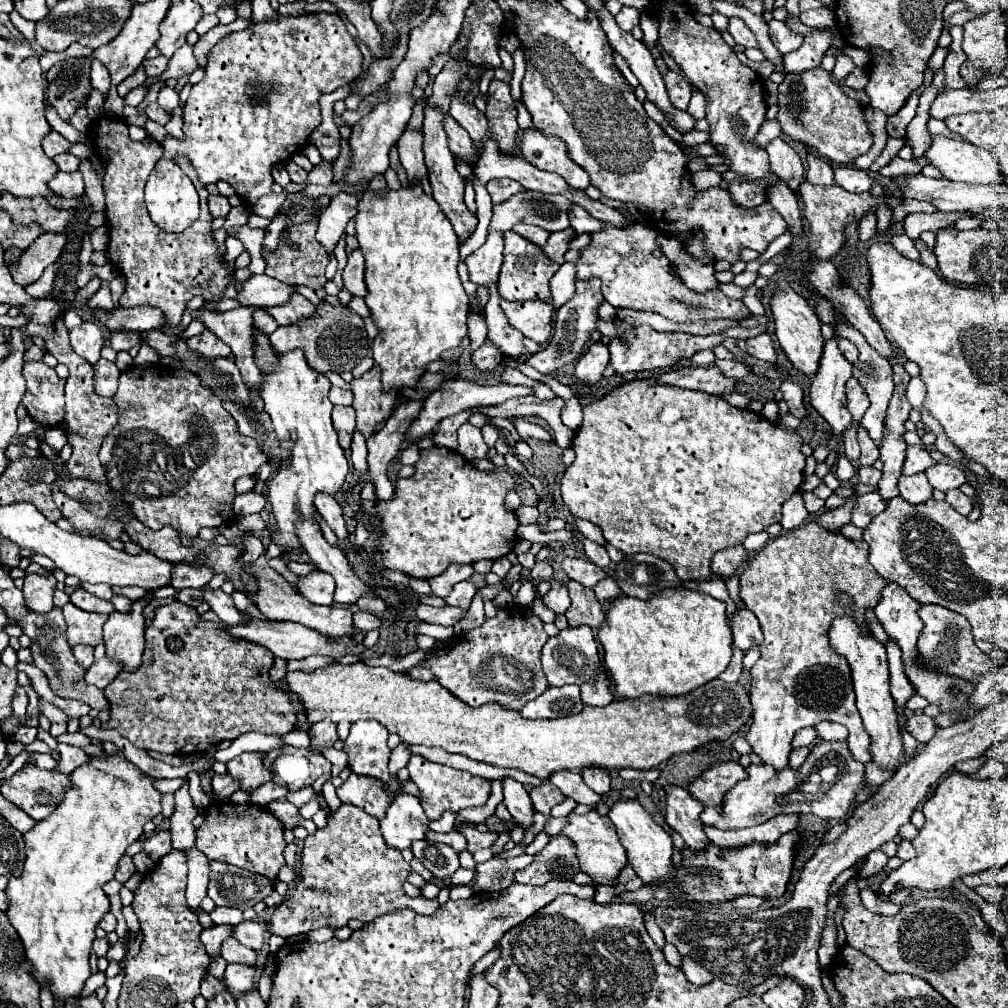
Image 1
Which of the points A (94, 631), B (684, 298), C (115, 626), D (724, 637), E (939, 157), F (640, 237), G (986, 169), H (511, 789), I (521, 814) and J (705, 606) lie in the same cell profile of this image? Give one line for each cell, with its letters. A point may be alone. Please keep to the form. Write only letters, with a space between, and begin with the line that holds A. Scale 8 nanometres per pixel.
A
B F
C
D J
E G
H I

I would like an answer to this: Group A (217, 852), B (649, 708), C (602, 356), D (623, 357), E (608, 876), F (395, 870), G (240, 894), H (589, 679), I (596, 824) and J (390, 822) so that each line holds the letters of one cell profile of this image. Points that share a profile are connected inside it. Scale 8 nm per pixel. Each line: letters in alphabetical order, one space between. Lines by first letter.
A
B
C
D
E I
F
G
H
J

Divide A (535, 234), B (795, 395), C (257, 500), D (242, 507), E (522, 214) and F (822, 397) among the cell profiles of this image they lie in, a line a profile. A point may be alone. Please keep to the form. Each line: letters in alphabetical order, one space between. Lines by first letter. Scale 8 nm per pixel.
A
B
C D
E
F

